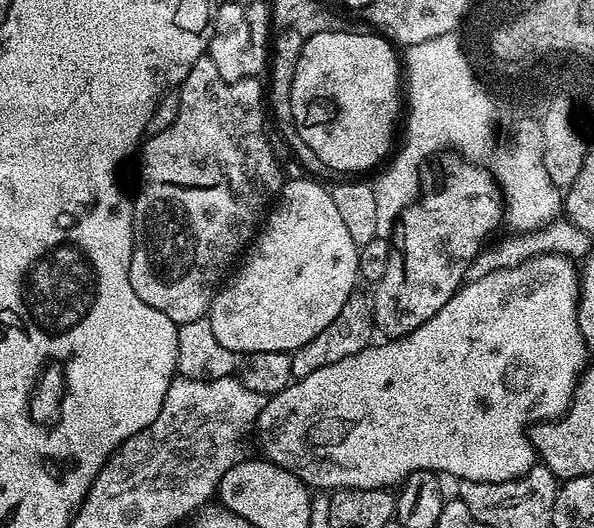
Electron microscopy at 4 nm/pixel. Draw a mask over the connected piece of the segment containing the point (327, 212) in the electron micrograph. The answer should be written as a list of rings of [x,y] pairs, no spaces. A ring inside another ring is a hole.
[[[301,176],[283,182],[270,212],[263,218],[258,240],[239,262],[240,270],[239,265],[235,270],[236,278],[217,292],[206,314],[215,338],[235,355],[262,351],[292,353],[310,343],[318,331],[330,327],[334,315],[338,315],[338,311],[342,311],[344,304],[354,296],[355,289],[352,288],[360,277],[360,250],[354,239],[350,239],[350,231],[346,231],[346,223],[338,207],[334,207],[331,192],[323,189],[319,180]]]

